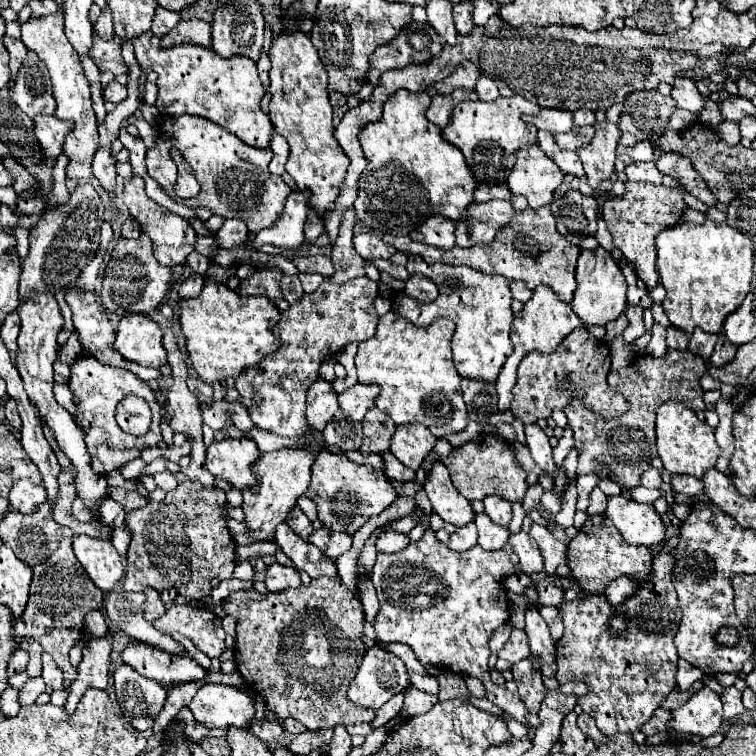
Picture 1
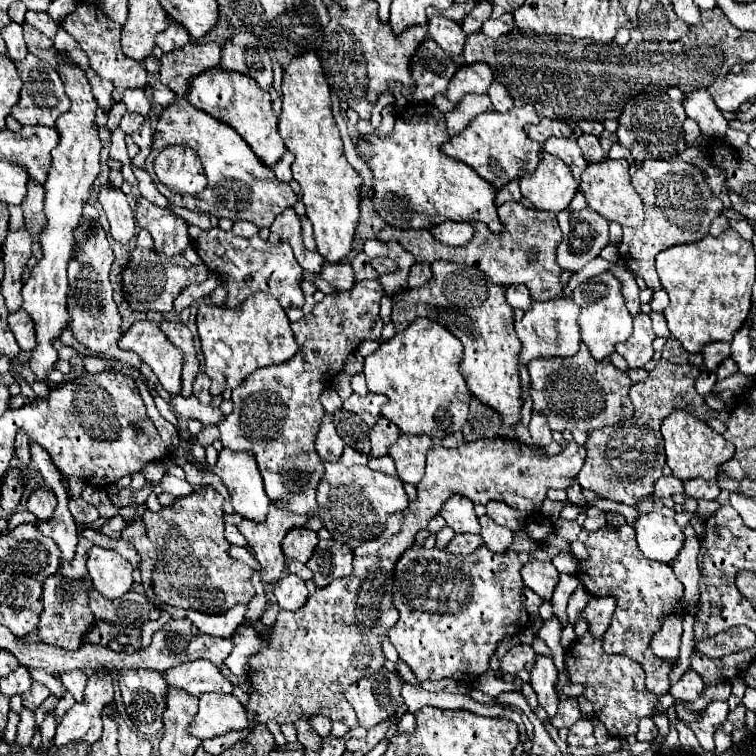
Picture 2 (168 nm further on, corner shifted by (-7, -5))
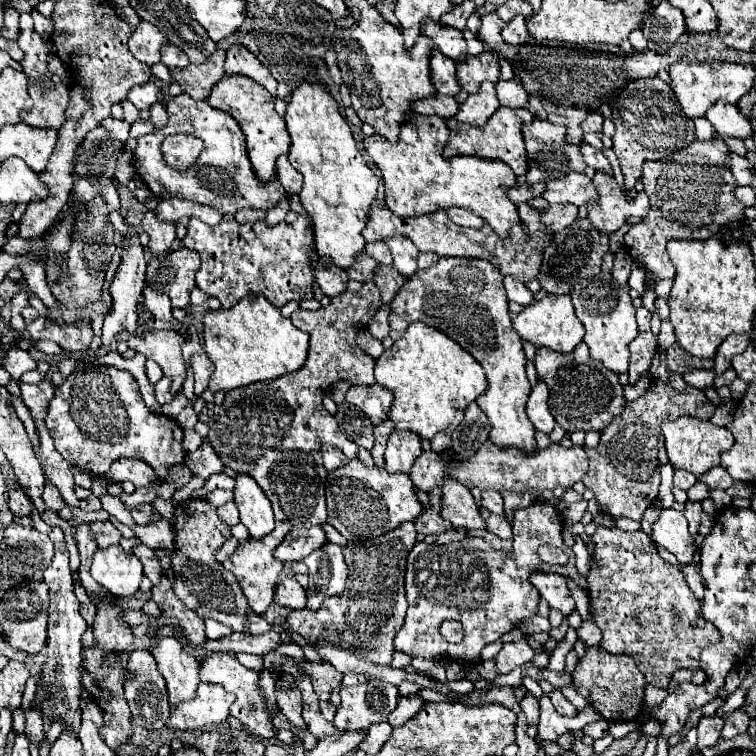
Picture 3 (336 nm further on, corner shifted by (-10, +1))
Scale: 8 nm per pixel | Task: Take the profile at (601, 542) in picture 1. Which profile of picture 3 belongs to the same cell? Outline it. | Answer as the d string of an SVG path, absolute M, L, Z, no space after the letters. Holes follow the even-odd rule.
M596 527L592 541L596 545L596 551L586 579L588 579L590 611L598 629L602 631L600 647L606 649L608 653L630 655L636 661L638 669L644 673L648 683L666 689L674 671L694 669L700 665L702 649L714 645L720 639L720 633L716 633L710 621L704 621L700 613L700 601L690 591L680 569L676 565L670 565L658 555L656 547L652 545L650 537L644 531L626 533L618 527L614 529Z

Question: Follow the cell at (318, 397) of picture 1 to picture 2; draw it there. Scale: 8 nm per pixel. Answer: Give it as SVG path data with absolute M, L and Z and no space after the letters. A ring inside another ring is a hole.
M325 413L317 431L317 453L321 461L339 461L343 453L343 441L339 439L333 423L333 415Z

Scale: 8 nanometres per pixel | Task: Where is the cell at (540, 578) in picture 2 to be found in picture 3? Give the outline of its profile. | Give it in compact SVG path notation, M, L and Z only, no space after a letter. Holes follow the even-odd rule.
M534 573L532 575L532 585L538 589L540 597L548 601L548 605L562 615L570 615L576 609L576 603L570 595L570 589L566 585L566 579L560 575L544 575L544 573Z

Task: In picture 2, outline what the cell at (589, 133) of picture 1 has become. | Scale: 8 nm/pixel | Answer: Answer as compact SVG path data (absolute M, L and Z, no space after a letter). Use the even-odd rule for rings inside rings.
M583 133L579 139L577 139L581 151L583 151L583 157L593 163L593 161L601 161L605 157L603 149L601 149L601 143L599 143L599 137L591 135L591 133Z

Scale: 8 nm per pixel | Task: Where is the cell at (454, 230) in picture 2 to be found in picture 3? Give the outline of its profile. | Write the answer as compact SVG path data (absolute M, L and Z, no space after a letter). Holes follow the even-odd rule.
M452 207L446 211L448 217L452 217L452 221L460 227L476 227L480 229L484 225L484 219L478 217L476 213L472 213L470 209L462 209L462 207Z

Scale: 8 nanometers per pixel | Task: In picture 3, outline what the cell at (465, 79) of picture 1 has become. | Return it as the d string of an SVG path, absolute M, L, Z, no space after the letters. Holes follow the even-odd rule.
M480 53L480 55L468 55L466 61L456 65L458 83L464 91L476 93L480 89L482 81L496 83L500 79L500 57L498 53Z

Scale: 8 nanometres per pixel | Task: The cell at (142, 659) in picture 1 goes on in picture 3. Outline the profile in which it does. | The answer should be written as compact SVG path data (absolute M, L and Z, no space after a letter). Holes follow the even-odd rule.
M214 653L200 663L200 679L204 683L218 683L226 691L236 695L236 703L230 707L230 715L236 717L240 723L244 723L246 729L252 731L252 735L262 737L262 739L274 739L276 737L276 731L272 725L272 713L266 709L264 693L258 687L258 671L246 669L244 665L240 665L240 661L236 657L230 657L224 653Z

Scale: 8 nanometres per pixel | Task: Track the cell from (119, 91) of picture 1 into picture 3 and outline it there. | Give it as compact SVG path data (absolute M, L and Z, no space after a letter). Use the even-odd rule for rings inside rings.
M152 81L146 85L136 85L128 93L128 101L132 101L138 109L150 109L158 101L158 87Z

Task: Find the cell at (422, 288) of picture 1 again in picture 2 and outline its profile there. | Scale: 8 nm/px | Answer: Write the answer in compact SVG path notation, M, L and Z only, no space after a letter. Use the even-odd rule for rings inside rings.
M415 263L409 271L409 287L419 289L423 285L427 285L431 279L431 265L429 263Z

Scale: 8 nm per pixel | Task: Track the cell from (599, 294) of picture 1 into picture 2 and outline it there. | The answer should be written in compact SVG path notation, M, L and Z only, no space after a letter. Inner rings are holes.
M605 271L601 275L585 279L583 283L579 283L577 289L579 289L577 293L573 291L573 301L581 307L581 313L579 313L581 339L589 347L595 359L605 359L615 351L615 345L629 339L633 331L633 317L625 307L621 281L611 271Z

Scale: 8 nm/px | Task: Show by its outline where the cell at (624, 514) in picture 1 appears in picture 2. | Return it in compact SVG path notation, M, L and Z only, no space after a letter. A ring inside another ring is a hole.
M659 513L639 515L633 529L637 533L637 545L647 559L671 563L683 547L681 527L675 519Z

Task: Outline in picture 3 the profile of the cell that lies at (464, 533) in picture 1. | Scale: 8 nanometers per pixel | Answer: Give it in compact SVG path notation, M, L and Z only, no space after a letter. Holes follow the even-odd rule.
M448 529L436 537L436 543L452 543L466 537L466 529Z

